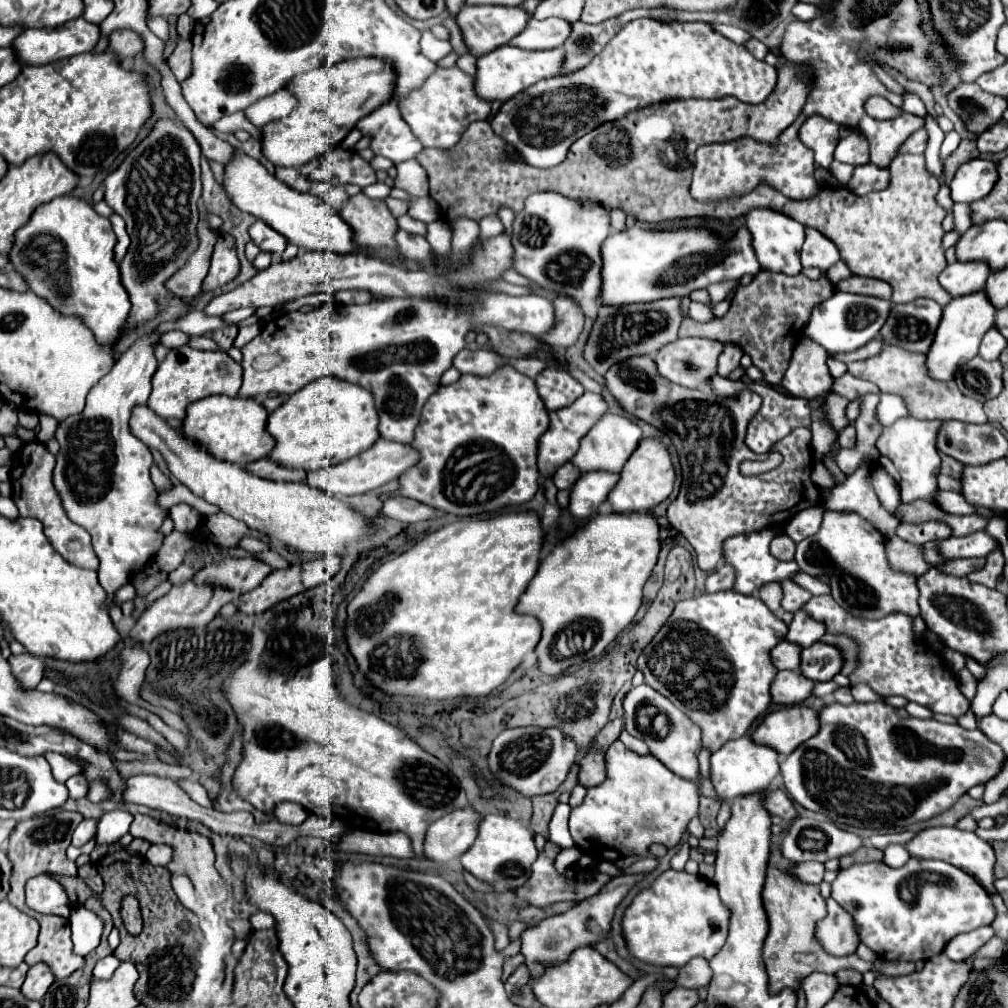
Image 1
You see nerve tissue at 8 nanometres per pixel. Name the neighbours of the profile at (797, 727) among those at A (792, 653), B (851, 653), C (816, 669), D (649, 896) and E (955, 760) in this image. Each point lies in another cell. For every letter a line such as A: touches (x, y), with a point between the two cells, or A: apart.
A: apart
B: apart
C: apart
D: apart
E: touches (807, 738)

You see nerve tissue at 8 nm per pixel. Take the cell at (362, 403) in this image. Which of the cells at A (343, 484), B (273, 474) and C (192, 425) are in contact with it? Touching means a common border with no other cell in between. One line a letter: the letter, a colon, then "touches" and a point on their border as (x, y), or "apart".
A: touches (344, 460)
B: touches (285, 466)
C: touches (269, 435)

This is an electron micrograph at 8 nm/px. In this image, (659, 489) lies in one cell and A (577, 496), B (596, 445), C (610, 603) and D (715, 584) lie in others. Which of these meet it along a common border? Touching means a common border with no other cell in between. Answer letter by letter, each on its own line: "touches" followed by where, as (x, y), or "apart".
A: touches (614, 487)
B: touches (630, 455)
C: touches (631, 512)
D: apart

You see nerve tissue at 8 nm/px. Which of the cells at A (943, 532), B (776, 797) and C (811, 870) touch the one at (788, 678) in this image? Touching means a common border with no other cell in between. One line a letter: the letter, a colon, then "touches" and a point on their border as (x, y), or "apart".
A: apart
B: apart
C: apart

